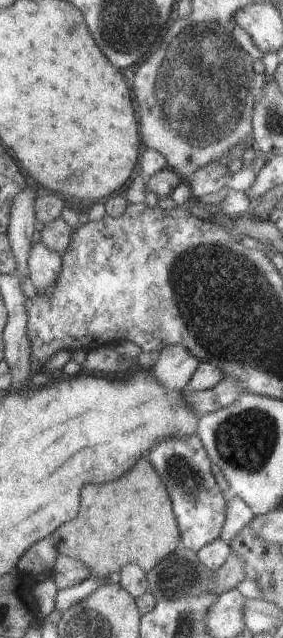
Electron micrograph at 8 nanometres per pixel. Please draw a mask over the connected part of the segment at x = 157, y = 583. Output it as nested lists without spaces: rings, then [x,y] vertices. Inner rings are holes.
[[[179,545],[173,553],[165,555],[155,567],[147,572],[148,590],[155,595],[157,601],[161,599],[181,599],[181,597],[199,597],[201,593],[218,595],[237,588],[237,585],[245,579],[245,561],[235,551],[231,550],[229,559],[219,569],[207,569],[201,561],[191,563],[189,561],[189,549]]]

